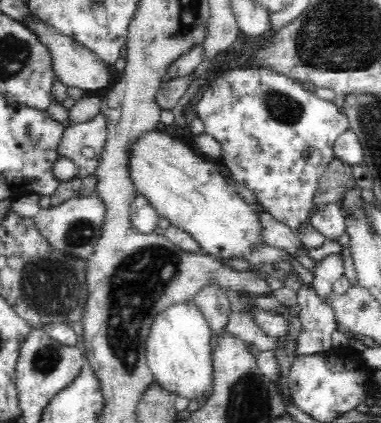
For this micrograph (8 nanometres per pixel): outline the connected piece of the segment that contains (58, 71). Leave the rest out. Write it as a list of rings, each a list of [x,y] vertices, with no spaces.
[[[27,16],[21,18],[20,24],[23,24],[29,30],[32,30],[38,37],[38,40],[49,49],[51,55],[51,64],[53,67],[53,76],[67,88],[81,88],[84,91],[101,90],[105,86],[114,83],[113,72],[109,72],[109,68],[105,67],[105,63],[94,52],[85,46],[78,44],[67,36],[58,34],[49,24],[43,22],[35,16]]]

